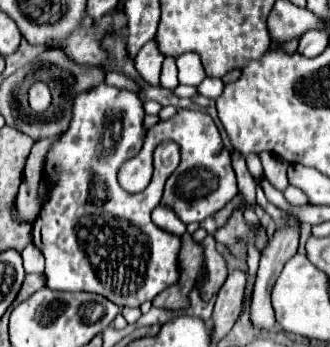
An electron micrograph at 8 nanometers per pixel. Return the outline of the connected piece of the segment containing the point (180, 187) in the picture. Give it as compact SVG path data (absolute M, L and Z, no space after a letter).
M179 110L173 118L157 122L147 130L143 148L155 148L159 142L175 140L181 148L181 162L177 170L167 178L161 206L169 206L183 224L203 222L221 210L235 194L235 172L231 166L231 154L223 148L219 130L209 114L195 110Z

